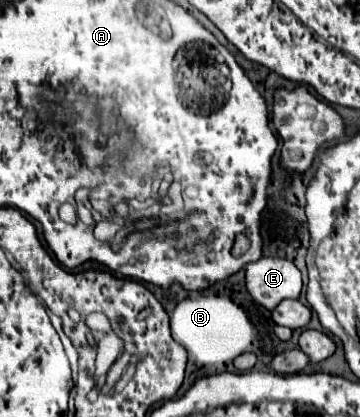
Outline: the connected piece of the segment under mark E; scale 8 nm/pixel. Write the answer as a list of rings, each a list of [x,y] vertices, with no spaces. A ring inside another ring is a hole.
[[[261,258],[247,266],[247,290],[267,310],[285,298],[299,298],[301,286],[301,272],[291,260]]]

